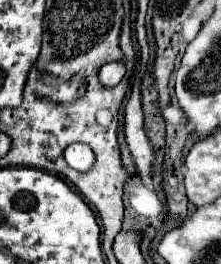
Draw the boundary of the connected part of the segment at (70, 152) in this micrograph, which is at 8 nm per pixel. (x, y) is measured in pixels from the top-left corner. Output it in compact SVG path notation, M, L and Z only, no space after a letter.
M73 143L65 149L65 161L69 167L77 169L77 171L87 171L93 161L95 161L95 155L91 151L89 145L83 145L83 143Z

